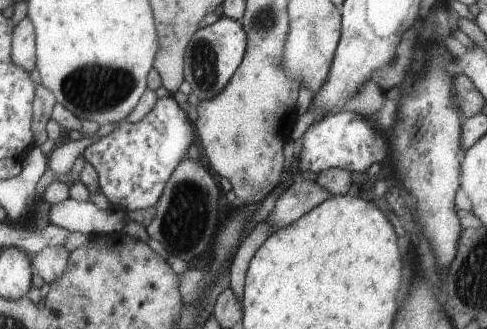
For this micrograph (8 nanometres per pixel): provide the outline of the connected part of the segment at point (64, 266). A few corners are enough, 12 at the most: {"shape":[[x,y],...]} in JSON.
{"shape":[[48,247],[33,256],[34,270],[53,284],[68,270],[72,253]]}

